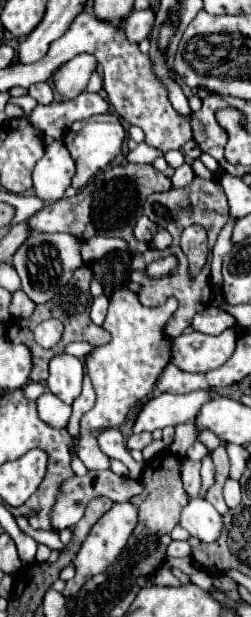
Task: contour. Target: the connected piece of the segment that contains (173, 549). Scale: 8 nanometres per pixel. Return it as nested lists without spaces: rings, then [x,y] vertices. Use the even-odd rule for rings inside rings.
[[[171,542],[167,548],[167,556],[171,556],[171,558],[191,556],[191,546],[187,542]]]

